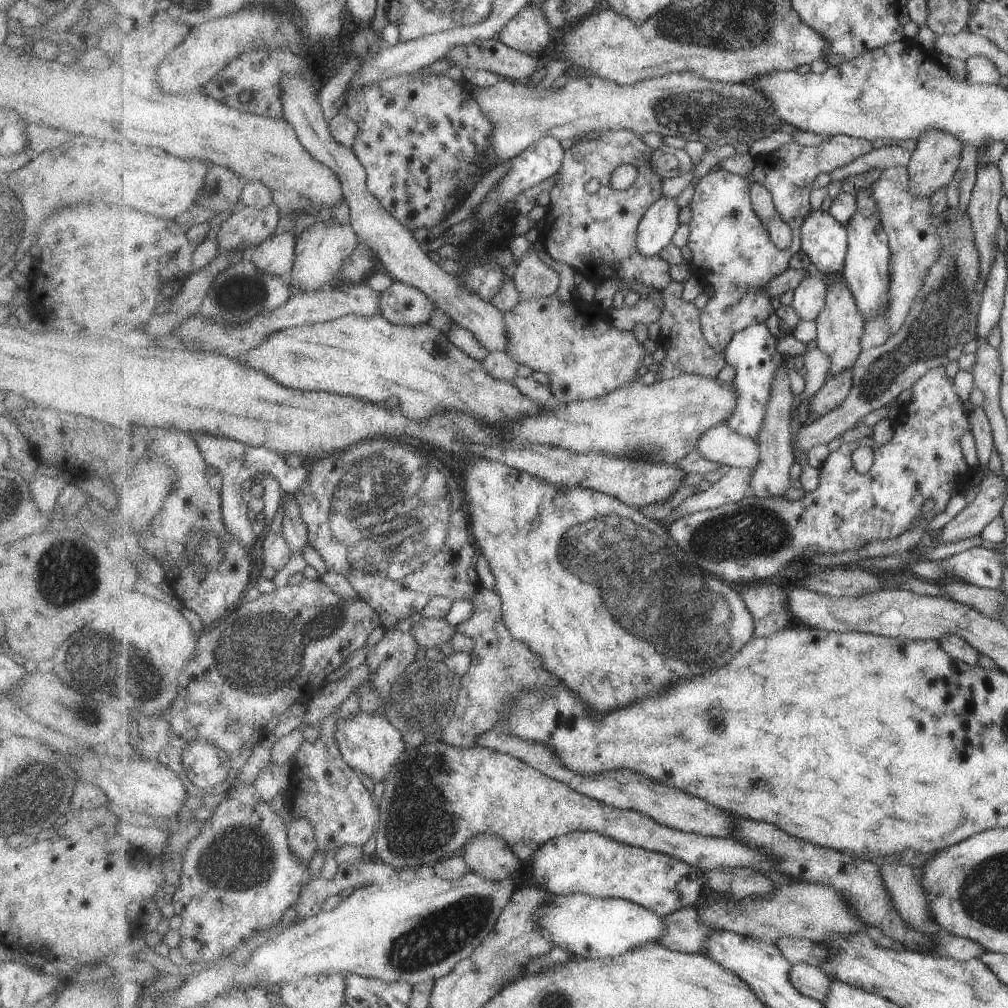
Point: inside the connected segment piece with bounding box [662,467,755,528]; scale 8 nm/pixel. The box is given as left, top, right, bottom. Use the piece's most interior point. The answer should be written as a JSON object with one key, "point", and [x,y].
{"point":[735,485]}

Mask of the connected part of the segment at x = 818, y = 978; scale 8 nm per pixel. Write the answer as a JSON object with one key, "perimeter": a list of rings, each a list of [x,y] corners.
{"perimeter":[[[806,963],[793,964],[790,970],[790,981],[801,994],[825,1002],[831,988],[830,976],[822,967]]]}

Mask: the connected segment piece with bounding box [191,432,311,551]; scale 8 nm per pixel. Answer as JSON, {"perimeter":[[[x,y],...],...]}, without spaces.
{"perimeter":[[[191,432],[203,454],[203,460],[206,465],[213,466],[221,478],[219,494],[221,494],[221,512],[228,526],[228,529],[236,535],[242,545],[249,551],[251,546],[255,546],[257,534],[253,530],[253,522],[247,514],[249,503],[245,503],[241,499],[241,484],[247,480],[258,480],[263,476],[271,475],[275,477],[281,485],[285,493],[295,494],[299,487],[304,485],[305,481],[311,477],[310,470],[305,466],[292,469],[287,466],[285,456],[277,451],[268,449],[267,447],[254,447],[227,437],[215,436],[207,433]]]}

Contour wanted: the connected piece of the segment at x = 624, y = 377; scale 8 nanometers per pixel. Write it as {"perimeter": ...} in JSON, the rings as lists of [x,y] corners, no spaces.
{"perimeter":[[[559,294],[551,298],[521,301],[509,312],[504,313],[508,326],[509,348],[507,352],[519,363],[525,364],[532,370],[544,372],[550,383],[552,394],[561,403],[581,402],[603,398],[613,390],[635,382],[639,377],[637,370],[643,366],[645,346],[631,330],[615,328],[615,322],[609,316],[607,309],[591,302],[563,302]]]}

